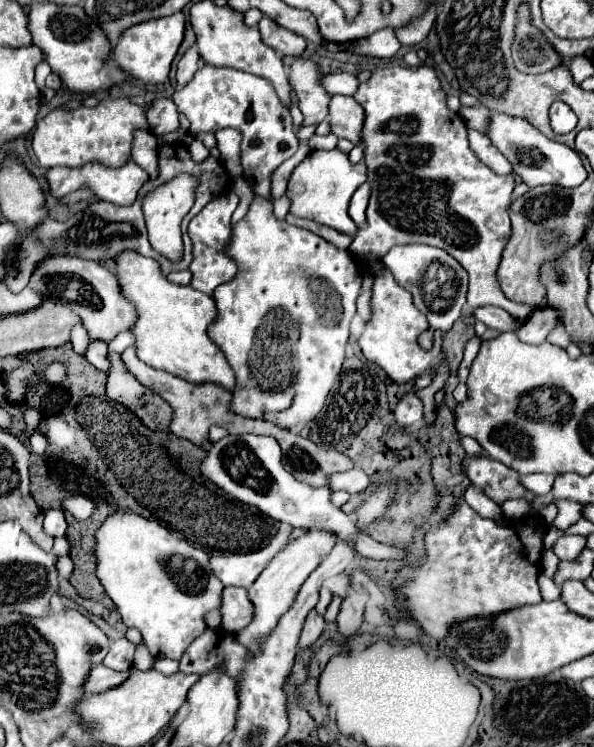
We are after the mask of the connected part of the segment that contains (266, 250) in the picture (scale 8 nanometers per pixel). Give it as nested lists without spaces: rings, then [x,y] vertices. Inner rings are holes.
[[[253,195],[249,213],[233,227],[233,237],[225,253],[235,261],[239,273],[213,293],[217,317],[209,325],[209,337],[225,353],[225,359],[235,371],[237,385],[233,389],[231,411],[249,419],[271,421],[283,429],[301,429],[323,409],[341,373],[349,323],[355,315],[355,301],[361,289],[361,273],[349,251],[333,247],[307,229],[275,219],[273,201],[261,195]],[[295,397],[299,401],[311,397],[313,407],[291,407]]]

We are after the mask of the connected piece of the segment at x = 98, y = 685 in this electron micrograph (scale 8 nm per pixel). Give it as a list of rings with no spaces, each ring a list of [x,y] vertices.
[[[95,665],[91,667],[85,683],[83,683],[83,695],[93,695],[99,691],[107,691],[111,687],[117,687],[119,683],[123,683],[123,679],[127,679],[127,671],[125,673],[117,673],[105,665]]]

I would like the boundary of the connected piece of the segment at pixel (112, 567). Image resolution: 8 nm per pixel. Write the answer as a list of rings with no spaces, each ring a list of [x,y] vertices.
[[[115,511],[115,513],[111,513],[111,515],[101,523],[101,527],[95,531],[95,557],[97,557],[97,571],[95,571],[95,575],[97,575],[99,583],[105,587],[107,595],[109,595],[111,601],[117,605],[117,609],[119,609],[119,613],[121,613],[121,617],[123,617],[123,623],[125,623],[127,627],[135,627],[135,629],[139,629],[139,631],[143,633],[143,641],[145,641],[149,653],[151,653],[155,659],[169,657],[169,659],[179,661],[181,655],[183,655],[183,651],[207,629],[207,625],[205,625],[205,621],[203,621],[203,615],[205,615],[207,611],[219,607],[219,595],[221,595],[223,583],[221,583],[221,581],[213,575],[213,571],[209,569],[209,553],[205,553],[203,549],[191,547],[185,539],[179,539],[175,533],[171,533],[171,531],[165,529],[165,527],[161,527],[157,521],[143,519],[143,517],[137,515],[135,511]]]

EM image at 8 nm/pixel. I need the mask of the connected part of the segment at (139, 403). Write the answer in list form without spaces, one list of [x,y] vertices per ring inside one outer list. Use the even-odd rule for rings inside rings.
[[[109,353],[109,371],[107,371],[107,395],[119,403],[123,403],[129,411],[133,411],[147,427],[167,429],[171,419],[171,407],[155,395],[151,389],[143,387],[121,363],[117,353]]]

